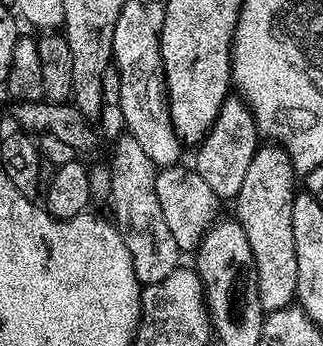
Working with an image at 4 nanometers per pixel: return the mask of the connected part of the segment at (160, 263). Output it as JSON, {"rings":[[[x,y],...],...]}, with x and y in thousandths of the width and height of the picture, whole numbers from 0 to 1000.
{"rings":[[[387,382],[378,390],[350,434],[350,471],[334,471],[331,480],[331,569],[350,581],[344,630],[362,668],[381,682],[381,705],[393,705],[393,728],[406,728],[418,798],[437,812],[440,829],[455,829],[502,815],[536,780],[551,777],[554,725],[542,705],[542,682],[529,682],[529,659],[517,659],[517,636],[505,636],[492,566],[480,566],[489,483],[477,480],[467,451],[455,451],[455,439],[430,428],[409,387]]]}

